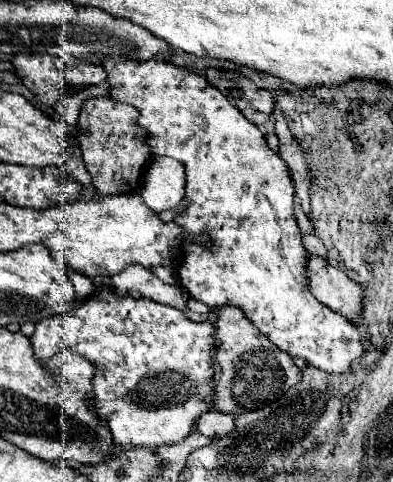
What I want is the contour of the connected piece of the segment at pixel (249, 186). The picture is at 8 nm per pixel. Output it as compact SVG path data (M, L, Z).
M103 61L103 67L111 85L109 97L139 109L141 127L149 131L147 145L151 147L151 153L173 157L185 165L185 197L189 199L189 207L175 217L175 223L193 235L209 233L213 237L211 249L187 241L185 259L179 265L181 287L193 299L207 303L213 309L225 305L239 307L273 345L291 357L301 357L325 373L351 373L353 365L365 357L367 349L361 343L357 327L349 319L333 313L309 291L305 279L309 253L305 251L303 233L293 211L295 189L289 167L269 149L257 125L249 123L221 91L207 83L205 77L189 69L165 61L145 61L141 65L137 65L137 61Z

